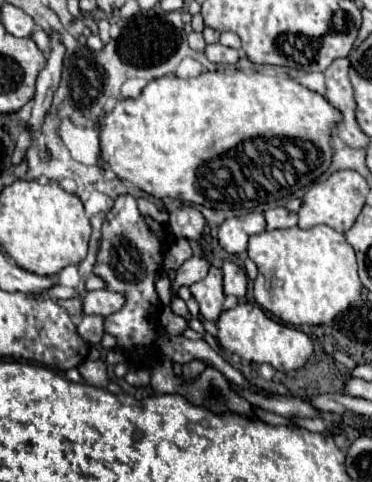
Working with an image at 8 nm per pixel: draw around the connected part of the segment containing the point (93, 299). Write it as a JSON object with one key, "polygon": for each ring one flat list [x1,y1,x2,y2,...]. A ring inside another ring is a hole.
{"polygon":[[100,289,100,291,86,293,86,297,82,299,82,313,108,317,108,315,116,313,122,305,124,305,124,295]]}

